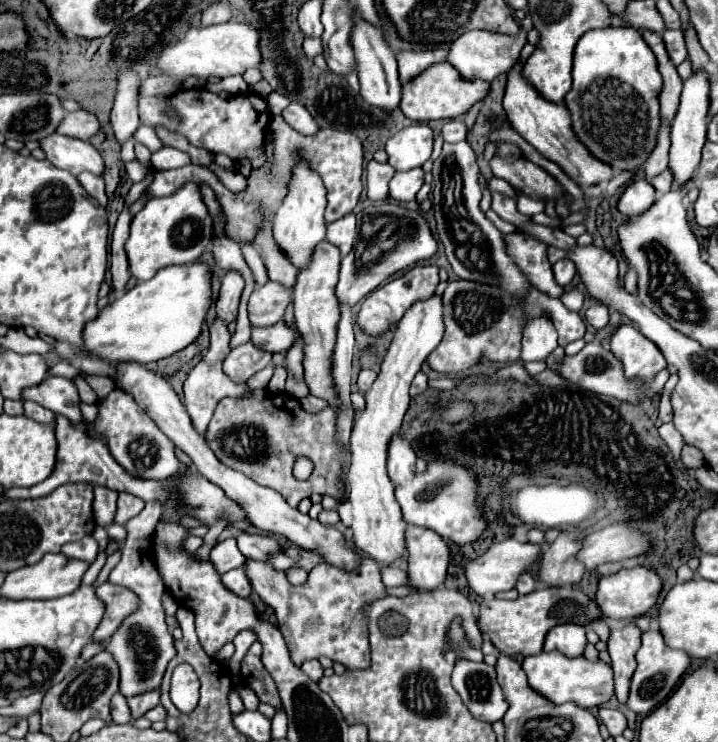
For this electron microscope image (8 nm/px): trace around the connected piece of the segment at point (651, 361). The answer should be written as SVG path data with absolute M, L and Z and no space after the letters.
M621 325L615 331L615 335L611 337L611 353L621 361L623 373L625 373L627 379L637 377L637 379L643 379L643 381L651 381L651 379L655 379L655 375L661 369L667 367L661 351L657 351L657 345L653 341L645 339L641 335L641 331L637 331L637 327L633 327L633 325Z

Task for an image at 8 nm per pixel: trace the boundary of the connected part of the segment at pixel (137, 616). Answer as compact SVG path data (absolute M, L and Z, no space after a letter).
M147 503L145 509L137 517L129 519L125 523L127 541L121 549L121 561L109 575L109 581L133 589L133 593L137 593L137 597L141 599L139 611L129 615L129 619L125 619L125 623L117 629L117 633L109 639L109 643L105 647L105 649L109 649L109 653L113 657L117 657L117 665L121 671L119 691L125 697L133 697L133 695L139 695L139 693L145 693L151 689L159 689L167 663L175 657L173 637L167 629L165 611L161 605L165 585L163 585L159 573L155 571L155 555L153 555L153 535L155 535L155 525L157 525L161 513L163 513L163 509L157 507L157 503Z

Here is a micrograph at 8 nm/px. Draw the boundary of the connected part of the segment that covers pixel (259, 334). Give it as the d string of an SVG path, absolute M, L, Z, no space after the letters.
M279 321L277 325L271 325L271 327L259 327L259 329L253 329L253 335L251 335L251 341L255 347L259 349L265 349L269 353L285 353L291 345L293 345L293 339L297 339L297 333L293 329L289 329L283 321Z

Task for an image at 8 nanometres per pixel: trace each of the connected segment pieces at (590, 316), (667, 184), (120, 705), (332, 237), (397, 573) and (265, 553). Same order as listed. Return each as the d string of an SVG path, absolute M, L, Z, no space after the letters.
M591 303L589 309L585 311L585 321L593 325L595 329L603 329L609 323L609 311L601 303Z
M667 169L667 171L659 173L657 177L653 177L653 179L651 179L651 185L653 185L659 193L667 193L667 191L671 191L671 187L673 187L673 175L669 175L669 169Z
M115 693L111 699L111 715L113 715L113 723L129 723L133 719L127 699L121 693Z
M349 213L327 225L327 241L333 243L335 247L339 247L341 255L347 255L353 249L355 239L357 239L355 213Z
M391 567L391 569L381 569L381 579L387 587L399 587L399 585L407 585L407 573L399 567Z
M241 533L237 537L237 545L247 559L261 559L261 561L269 561L269 555L279 549L273 537L251 535L251 533Z

